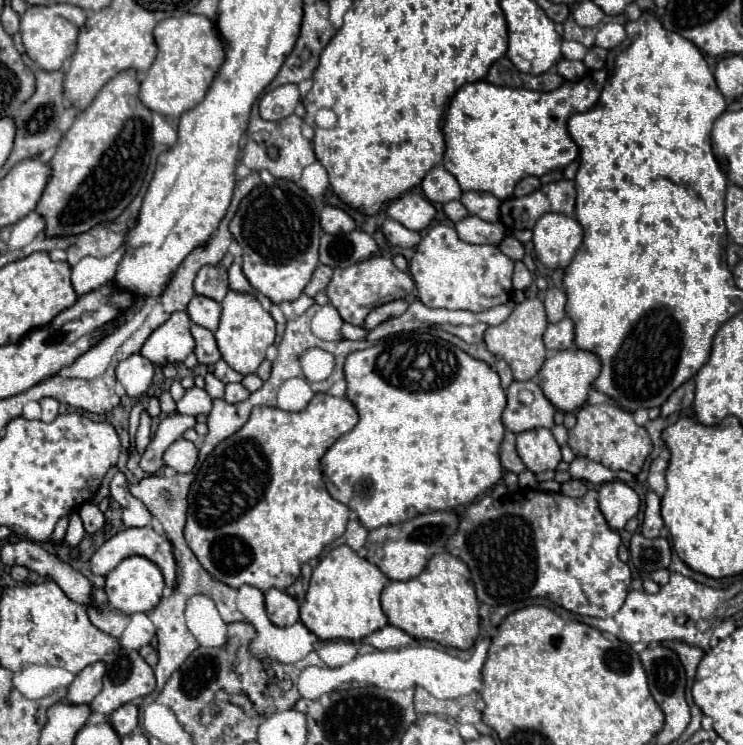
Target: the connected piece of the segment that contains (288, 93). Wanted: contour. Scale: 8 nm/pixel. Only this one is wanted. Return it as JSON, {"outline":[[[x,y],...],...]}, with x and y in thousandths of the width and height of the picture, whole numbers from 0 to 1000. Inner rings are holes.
{"outline":[[[382,113],[358,123],[350,134],[350,156],[355,161],[380,161],[396,153],[398,140],[404,137],[404,123],[398,113]]]}

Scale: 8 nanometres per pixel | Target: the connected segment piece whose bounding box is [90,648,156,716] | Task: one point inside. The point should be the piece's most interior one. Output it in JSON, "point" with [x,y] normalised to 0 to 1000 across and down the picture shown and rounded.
{"point":[171,909]}

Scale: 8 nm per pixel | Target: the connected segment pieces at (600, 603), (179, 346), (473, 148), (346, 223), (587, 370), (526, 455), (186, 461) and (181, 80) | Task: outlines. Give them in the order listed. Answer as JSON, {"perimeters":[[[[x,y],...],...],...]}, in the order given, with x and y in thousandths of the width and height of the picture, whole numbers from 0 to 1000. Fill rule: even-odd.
{"perimeters":[[[[705,655],[670,671],[651,663],[627,679],[619,711],[600,728],[600,736],[606,744],[630,757],[643,805],[657,813],[700,808],[708,803],[738,803],[781,827],[824,830],[837,816],[851,781],[845,757],[832,749],[834,728],[832,714],[818,706],[813,690],[808,687],[802,658],[794,655],[789,666],[767,668],[754,660],[740,663]]],[[[250,419],[231,421],[215,440],[210,440],[188,475],[199,481],[207,491],[240,489],[261,470],[261,454],[256,448],[256,427]]],[[[816,94],[791,97],[783,107],[759,110],[754,118],[743,123],[668,115],[654,107],[624,113],[608,132],[598,166],[598,188],[600,188],[598,226],[616,242],[622,255],[659,258],[673,268],[686,266],[692,247],[705,236],[729,236],[746,228],[759,228],[767,217],[778,212],[778,196],[770,191],[762,164],[770,153],[791,148],[791,142],[802,137],[813,110],[816,110]]],[[[439,277],[433,282],[433,293],[431,293],[431,301],[433,301],[433,309],[441,311],[441,314],[460,314],[460,311],[474,311],[479,303],[476,303],[476,295],[458,279],[450,279],[450,277]]],[[[770,467],[754,470],[740,478],[724,499],[724,515],[729,518],[735,534],[756,553],[775,553],[791,537],[791,526],[799,518],[799,510],[808,505],[808,481],[791,470]]],[[[738,574],[700,580],[694,591],[694,604],[708,628],[721,636],[732,631],[748,631],[756,617],[754,599],[748,596]]],[[[242,588],[226,599],[221,607],[221,620],[237,634],[258,634],[266,620],[266,601],[258,593]]],[[[269,19],[223,24],[210,35],[207,51],[213,59],[213,75],[191,107],[188,134],[210,153],[242,158],[248,148],[256,148],[269,132],[275,132],[280,115],[285,115],[288,102],[301,86],[299,51],[291,32]]]]}

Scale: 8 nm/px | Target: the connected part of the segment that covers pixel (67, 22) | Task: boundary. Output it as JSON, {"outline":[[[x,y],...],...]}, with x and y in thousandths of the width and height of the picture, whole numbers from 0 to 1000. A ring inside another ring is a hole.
{"outline":[[[67,5],[67,8],[38,8],[27,27],[27,46],[40,81],[57,94],[81,94],[86,81],[102,67],[105,40],[116,30],[116,16],[100,5]]]}

